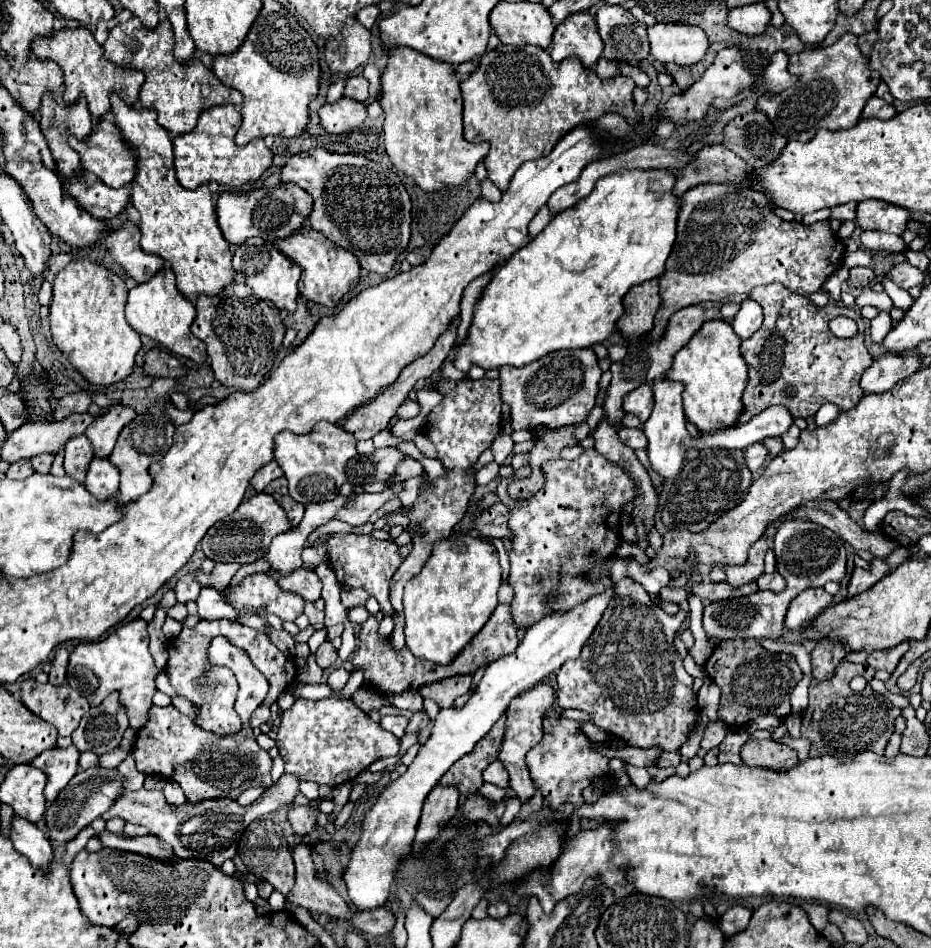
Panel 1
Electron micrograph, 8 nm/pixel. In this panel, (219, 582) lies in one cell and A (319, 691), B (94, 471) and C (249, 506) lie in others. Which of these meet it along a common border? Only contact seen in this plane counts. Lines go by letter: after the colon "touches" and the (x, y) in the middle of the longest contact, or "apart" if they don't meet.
A: apart
B: apart
C: touches (229, 562)

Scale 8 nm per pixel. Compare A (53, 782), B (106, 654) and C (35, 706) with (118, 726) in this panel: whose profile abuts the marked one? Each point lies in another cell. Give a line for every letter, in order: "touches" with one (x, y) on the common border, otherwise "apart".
A: touches (76, 747)
B: touches (118, 701)
C: touches (79, 721)

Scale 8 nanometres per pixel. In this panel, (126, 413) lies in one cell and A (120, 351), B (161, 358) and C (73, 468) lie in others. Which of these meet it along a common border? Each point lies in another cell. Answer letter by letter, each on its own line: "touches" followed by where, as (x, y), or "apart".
A: apart
B: apart
C: touches (90, 445)

